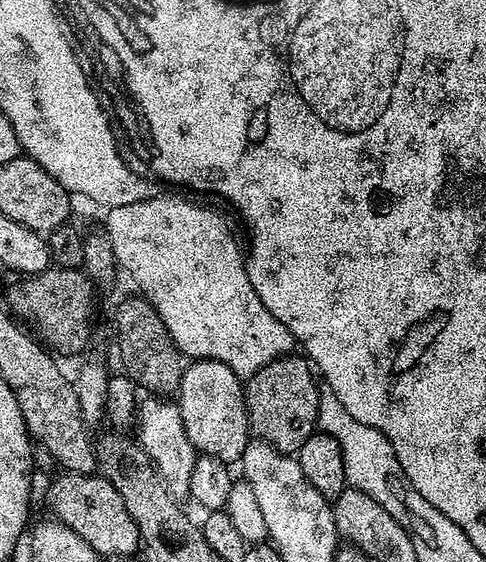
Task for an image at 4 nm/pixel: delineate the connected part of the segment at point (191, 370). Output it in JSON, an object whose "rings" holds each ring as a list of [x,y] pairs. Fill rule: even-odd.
{"rings":[[[202,358],[185,365],[178,389],[178,405],[186,436],[190,436],[190,444],[194,444],[200,454],[209,454],[229,464],[239,463],[250,441],[244,387],[242,379],[218,360]]]}

